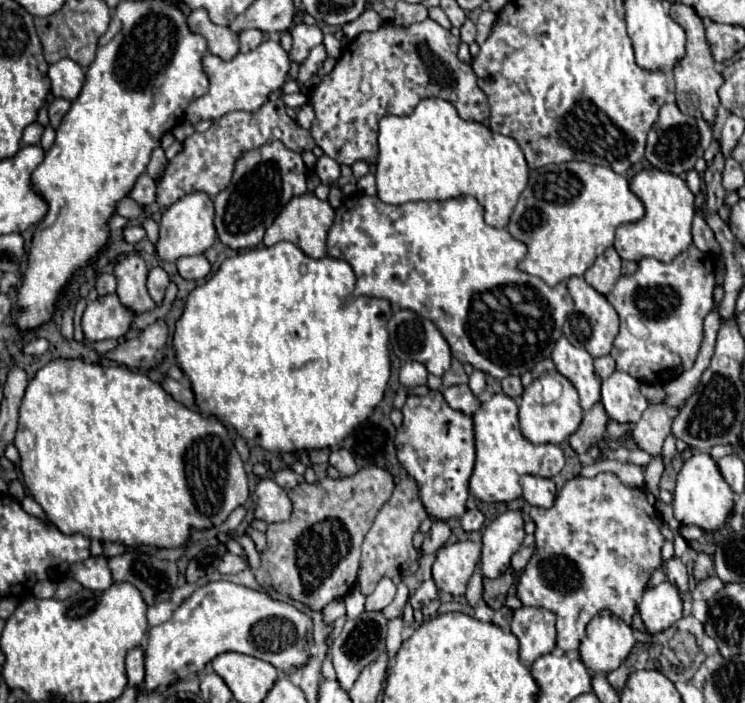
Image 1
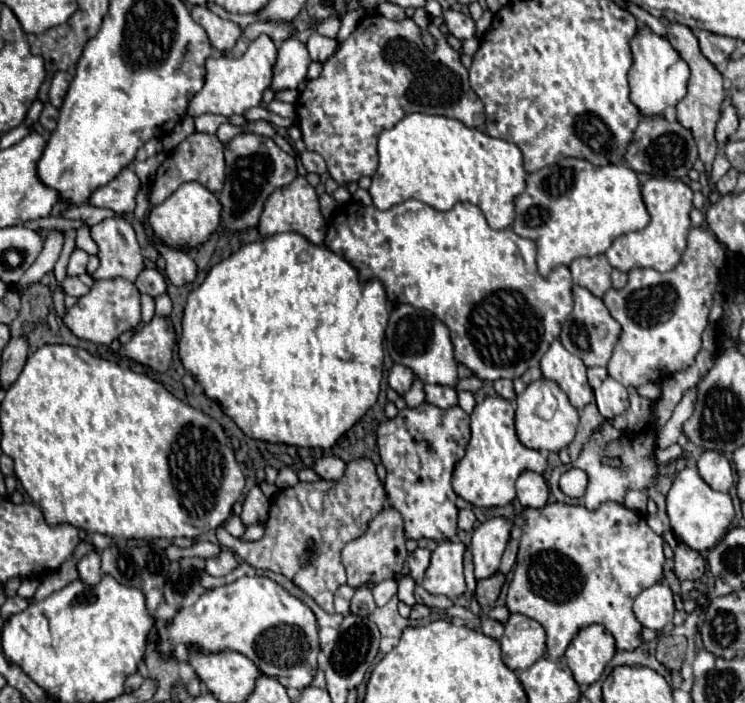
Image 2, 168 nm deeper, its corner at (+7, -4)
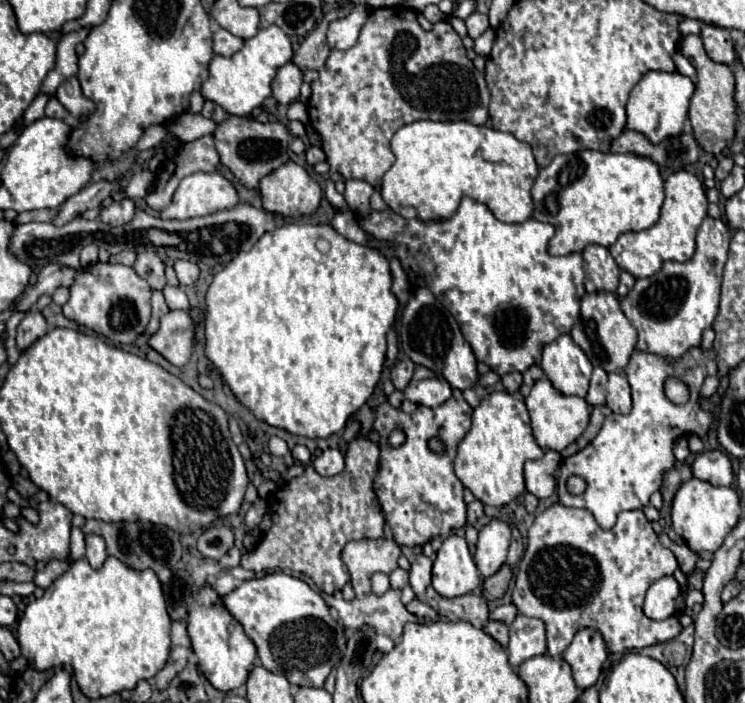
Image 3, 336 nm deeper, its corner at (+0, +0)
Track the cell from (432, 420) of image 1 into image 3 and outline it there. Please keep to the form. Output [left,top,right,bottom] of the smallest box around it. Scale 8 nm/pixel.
[373,389,473,547]

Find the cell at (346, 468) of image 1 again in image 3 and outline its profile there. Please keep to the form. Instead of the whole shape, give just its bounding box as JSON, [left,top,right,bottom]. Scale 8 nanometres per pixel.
[313,449,343,477]

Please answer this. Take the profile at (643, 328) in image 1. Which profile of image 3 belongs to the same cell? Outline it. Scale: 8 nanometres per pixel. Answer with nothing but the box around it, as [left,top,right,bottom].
[621,217,729,361]

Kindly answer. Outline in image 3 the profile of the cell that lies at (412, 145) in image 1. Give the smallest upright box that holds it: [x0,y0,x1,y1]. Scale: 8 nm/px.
[381,121,539,223]

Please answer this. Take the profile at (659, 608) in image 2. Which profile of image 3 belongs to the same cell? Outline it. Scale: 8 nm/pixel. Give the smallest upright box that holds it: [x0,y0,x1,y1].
[643,575,679,619]

